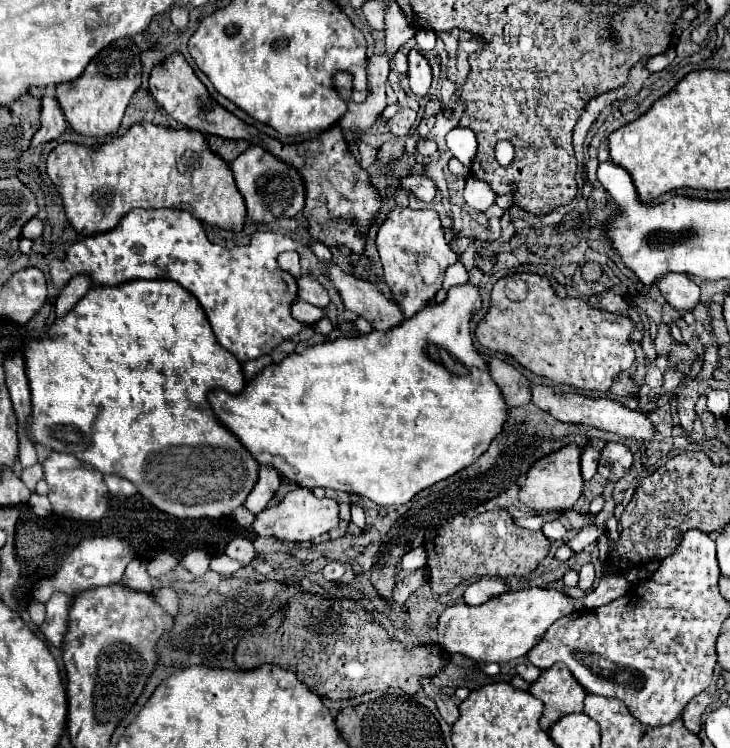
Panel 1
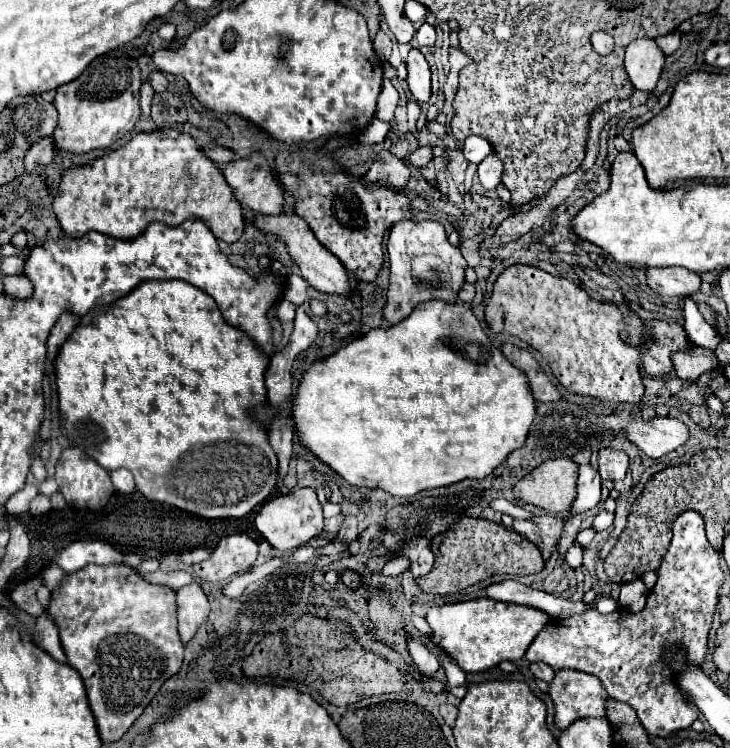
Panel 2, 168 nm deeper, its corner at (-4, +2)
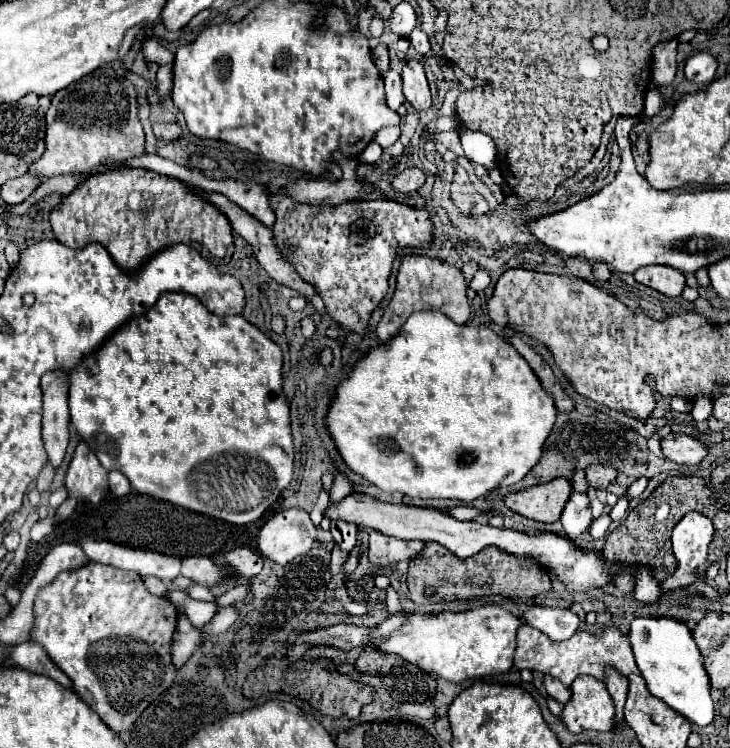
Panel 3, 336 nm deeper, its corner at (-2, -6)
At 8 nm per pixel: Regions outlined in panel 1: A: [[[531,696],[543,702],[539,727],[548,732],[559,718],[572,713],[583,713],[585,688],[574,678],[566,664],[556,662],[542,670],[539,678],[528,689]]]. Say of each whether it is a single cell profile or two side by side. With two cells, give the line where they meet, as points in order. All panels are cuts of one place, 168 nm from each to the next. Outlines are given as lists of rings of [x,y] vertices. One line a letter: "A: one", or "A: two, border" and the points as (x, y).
A: one

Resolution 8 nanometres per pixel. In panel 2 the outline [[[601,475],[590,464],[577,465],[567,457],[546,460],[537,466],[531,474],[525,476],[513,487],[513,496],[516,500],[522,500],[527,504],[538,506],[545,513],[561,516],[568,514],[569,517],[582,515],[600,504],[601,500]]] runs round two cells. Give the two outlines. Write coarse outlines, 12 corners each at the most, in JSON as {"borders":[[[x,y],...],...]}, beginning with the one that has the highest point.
{"borders":[[[546,460],[514,484],[516,500],[567,514],[579,465]],[[579,465],[576,496],[569,517],[600,504],[601,475]]]}

